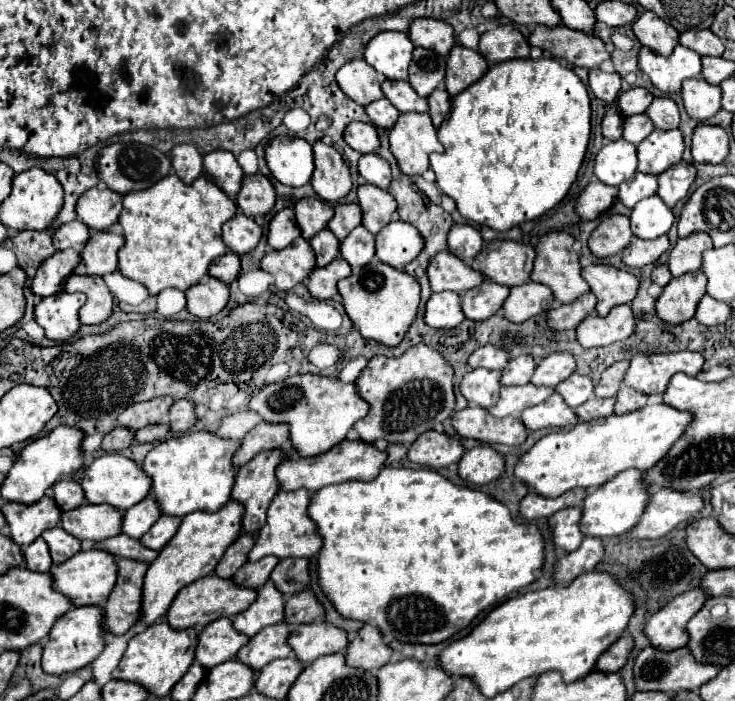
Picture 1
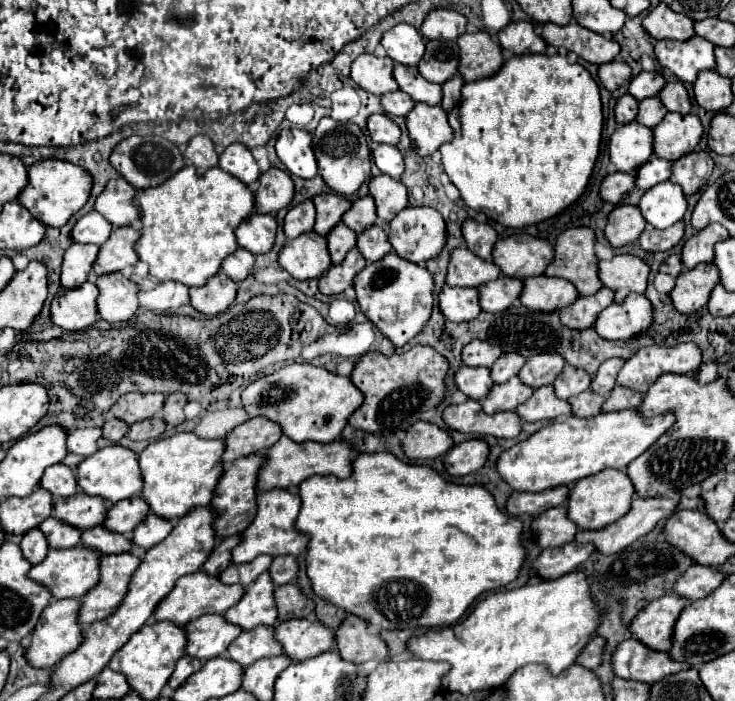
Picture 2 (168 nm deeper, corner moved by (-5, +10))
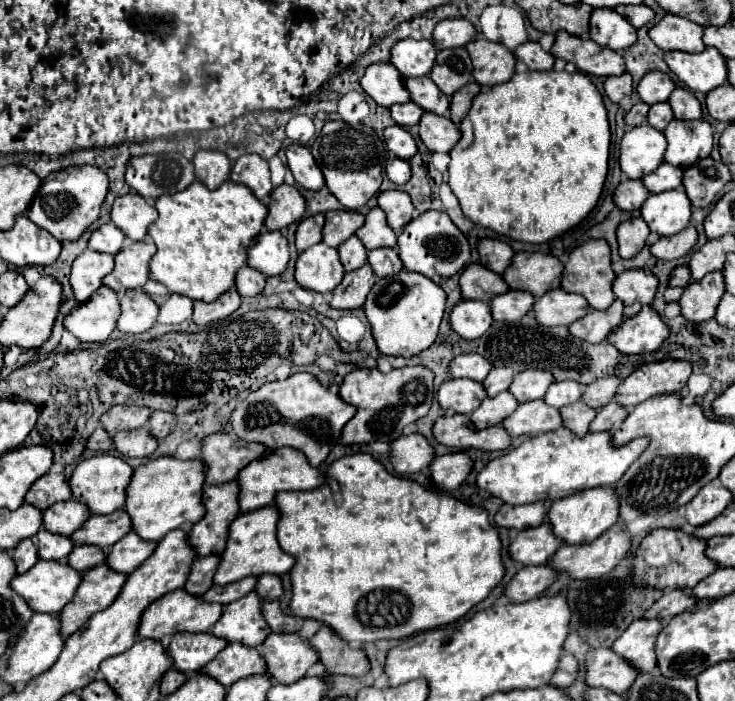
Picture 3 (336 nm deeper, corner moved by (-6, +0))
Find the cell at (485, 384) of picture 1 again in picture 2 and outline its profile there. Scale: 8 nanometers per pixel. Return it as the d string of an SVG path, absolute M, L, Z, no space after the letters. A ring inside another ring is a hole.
M465 364L455 374L455 382L457 382L459 390L465 392L473 400L483 400L493 386L489 368L471 368Z

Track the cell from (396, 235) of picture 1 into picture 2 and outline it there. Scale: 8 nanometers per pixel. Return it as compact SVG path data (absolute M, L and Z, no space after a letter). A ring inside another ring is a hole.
M407 206L389 222L393 250L415 264L435 258L445 244L445 222L433 208Z

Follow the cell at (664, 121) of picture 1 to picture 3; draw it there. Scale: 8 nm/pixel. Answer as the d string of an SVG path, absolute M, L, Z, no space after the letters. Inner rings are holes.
M676 88L670 94L668 104L672 106L674 116L678 120L696 120L696 118L702 118L702 106L700 106L698 98L690 90L686 90L686 88Z

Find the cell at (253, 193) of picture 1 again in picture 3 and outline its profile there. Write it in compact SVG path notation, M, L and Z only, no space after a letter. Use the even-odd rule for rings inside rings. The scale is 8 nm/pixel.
M282 184L272 190L270 204L268 204L268 218L266 228L268 230L284 230L294 222L300 222L306 212L306 200L304 196L288 184Z

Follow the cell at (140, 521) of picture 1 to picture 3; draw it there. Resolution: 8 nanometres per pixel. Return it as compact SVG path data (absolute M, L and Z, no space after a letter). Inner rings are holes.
M124 510L106 516L88 516L86 524L70 536L74 544L92 544L102 550L114 546L122 536L130 532L130 516Z

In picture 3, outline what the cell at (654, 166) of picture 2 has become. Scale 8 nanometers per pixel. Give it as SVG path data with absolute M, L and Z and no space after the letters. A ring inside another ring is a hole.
M662 162L650 176L644 176L642 180L644 180L646 188L652 194L658 194L658 192L666 192L666 190L680 188L682 186L682 172L684 172L682 168Z

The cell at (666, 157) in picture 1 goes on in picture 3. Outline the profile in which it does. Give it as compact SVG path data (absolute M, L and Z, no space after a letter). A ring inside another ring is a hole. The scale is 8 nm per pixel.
M672 120L664 136L668 140L668 148L664 160L672 166L688 168L698 160L710 156L714 144L714 130L710 122L700 120Z

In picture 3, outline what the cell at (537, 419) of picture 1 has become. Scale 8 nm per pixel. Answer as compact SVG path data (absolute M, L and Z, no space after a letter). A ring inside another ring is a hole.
M530 400L520 404L514 414L510 414L502 426L510 436L538 436L562 426L560 412L548 406L544 400Z

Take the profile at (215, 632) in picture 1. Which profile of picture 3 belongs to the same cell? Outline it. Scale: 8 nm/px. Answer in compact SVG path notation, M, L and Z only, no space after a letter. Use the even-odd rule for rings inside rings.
M178 632L166 646L174 668L180 672L198 672L202 670L218 652L226 648L226 640L212 634L190 634Z

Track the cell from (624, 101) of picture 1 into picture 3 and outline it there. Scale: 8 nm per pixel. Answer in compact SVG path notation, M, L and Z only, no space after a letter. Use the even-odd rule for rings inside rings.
M650 70L646 72L646 76L640 80L638 84L638 94L646 104L658 104L658 102L666 102L668 96L672 94L672 90L676 88L676 84L672 82L672 78L666 72L660 70Z

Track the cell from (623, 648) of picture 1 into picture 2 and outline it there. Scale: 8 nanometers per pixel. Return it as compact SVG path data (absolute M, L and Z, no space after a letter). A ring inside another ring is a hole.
M595 636L593 640L589 640L589 644L579 654L577 664L585 666L589 670L597 670L603 662L603 648L605 648L605 640L601 636Z

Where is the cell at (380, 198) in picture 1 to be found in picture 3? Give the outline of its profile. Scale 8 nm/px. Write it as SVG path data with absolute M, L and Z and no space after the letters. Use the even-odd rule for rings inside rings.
M388 190L378 194L378 206L386 212L392 230L402 230L414 216L414 206L410 196L400 190Z

